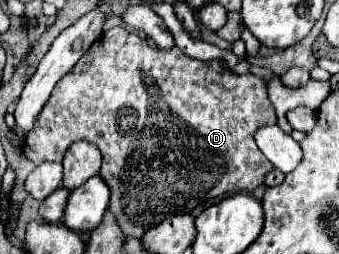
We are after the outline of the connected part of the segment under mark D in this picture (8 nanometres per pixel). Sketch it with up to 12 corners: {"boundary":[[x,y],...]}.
{"boundary":[[112,28],[22,154],[72,142],[126,236],[272,164],[266,84]]}

